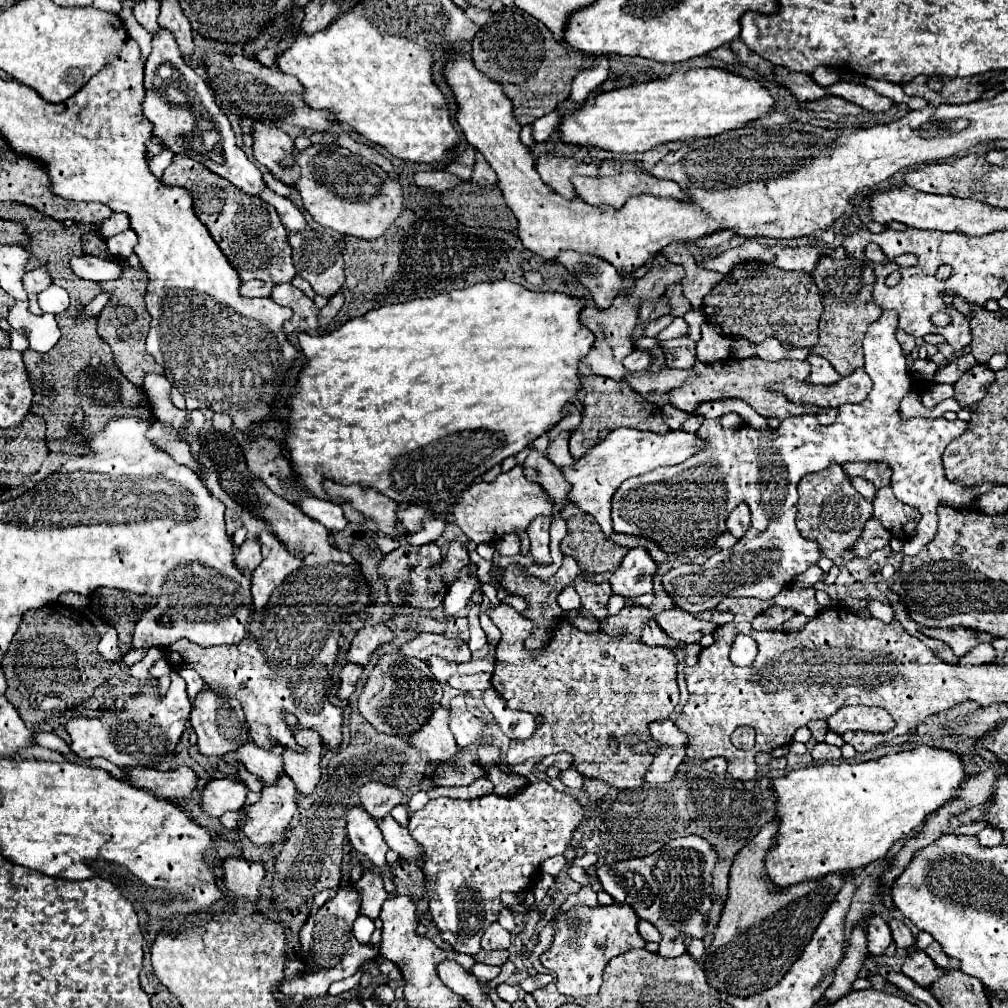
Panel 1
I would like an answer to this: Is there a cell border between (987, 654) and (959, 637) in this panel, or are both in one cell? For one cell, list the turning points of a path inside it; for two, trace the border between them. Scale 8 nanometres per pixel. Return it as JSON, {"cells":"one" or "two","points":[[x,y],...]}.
{"cells":"two","points":[[961,658],[961,656],[966,655],[977,644],[990,642]]}

